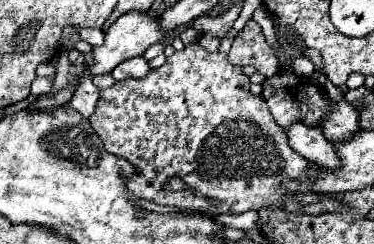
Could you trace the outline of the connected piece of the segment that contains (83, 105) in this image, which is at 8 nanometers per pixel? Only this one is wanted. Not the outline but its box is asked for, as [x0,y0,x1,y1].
[70,77,100,117]

